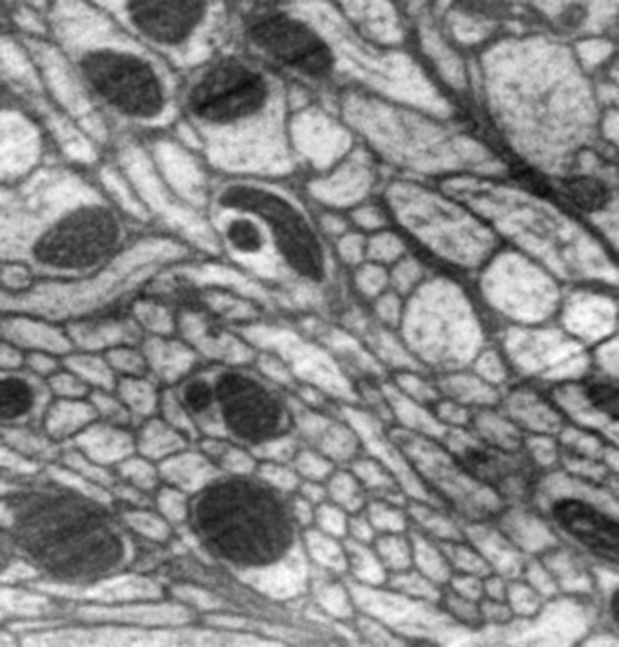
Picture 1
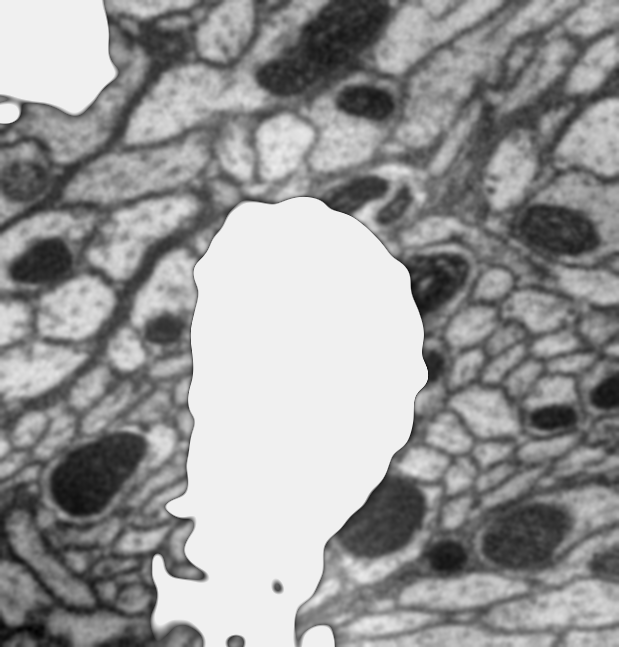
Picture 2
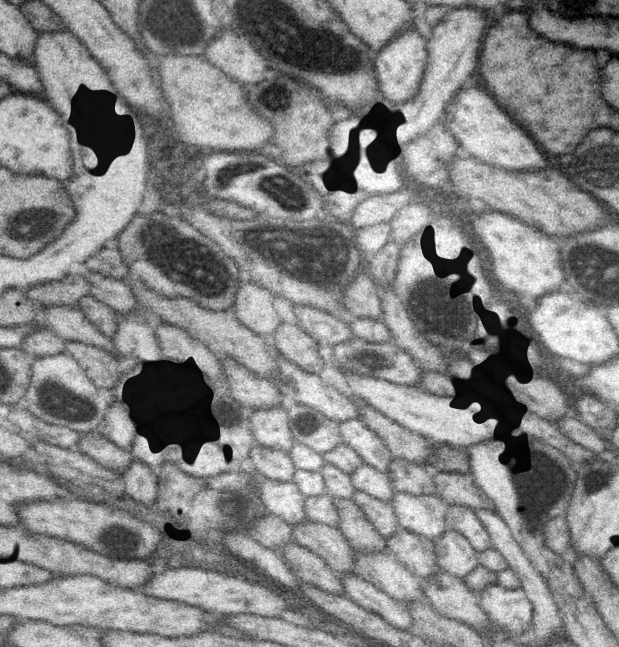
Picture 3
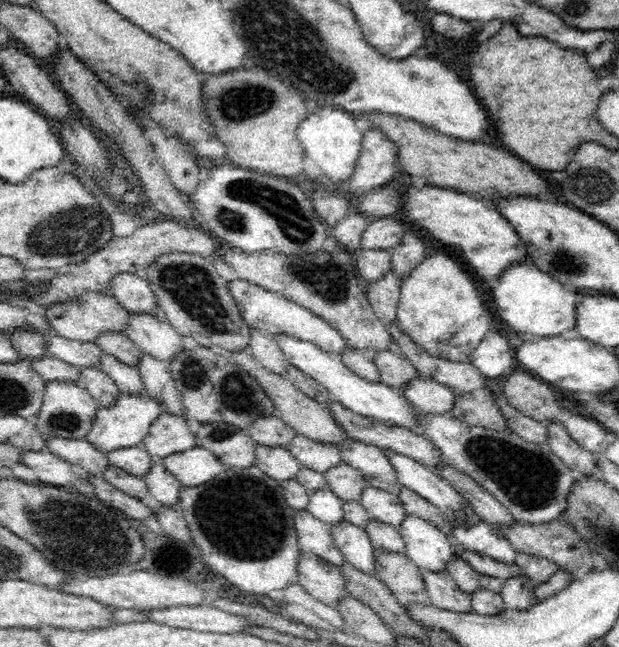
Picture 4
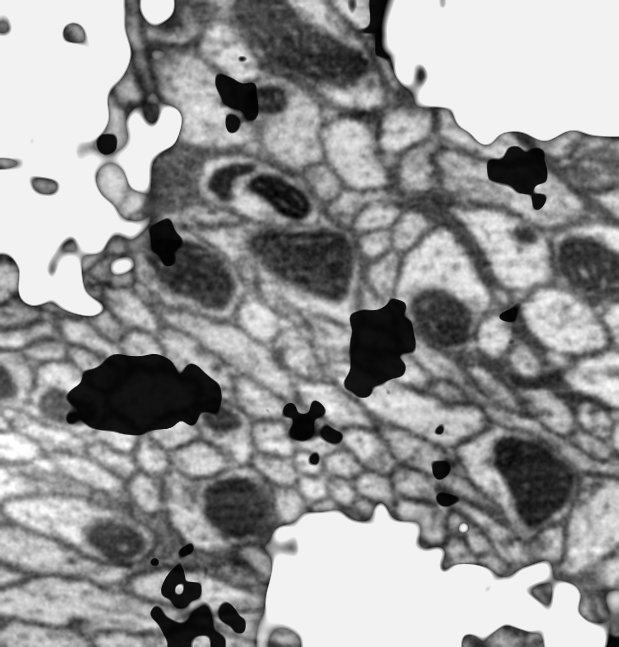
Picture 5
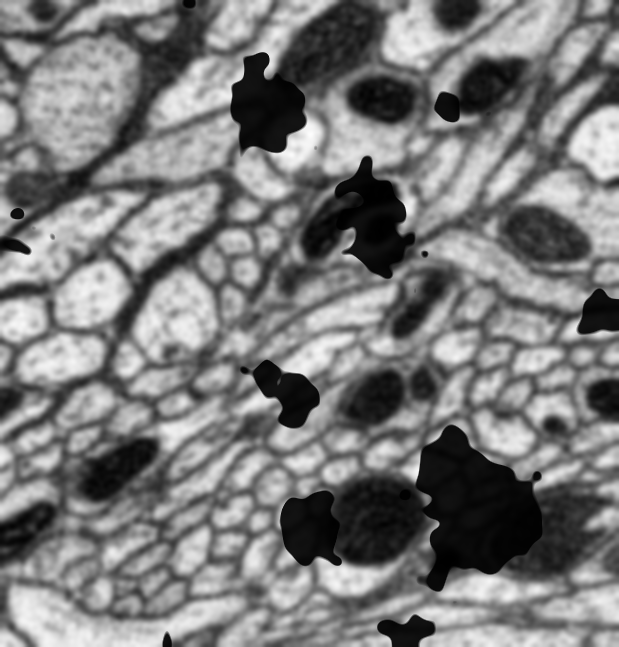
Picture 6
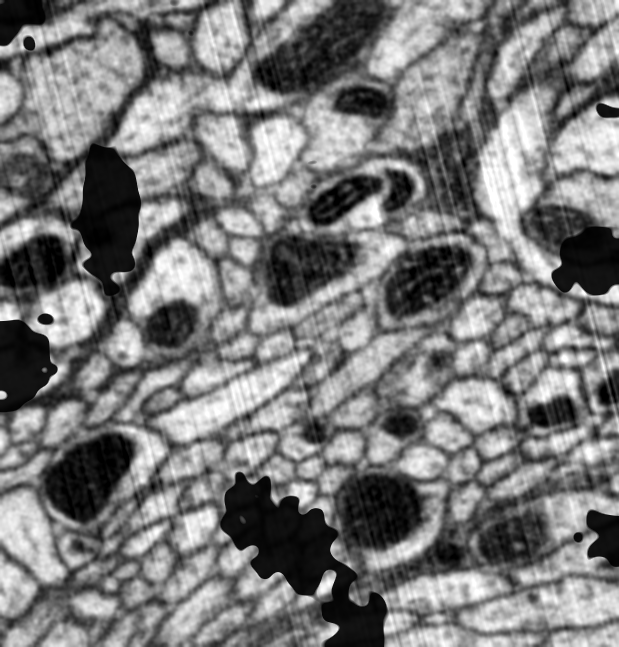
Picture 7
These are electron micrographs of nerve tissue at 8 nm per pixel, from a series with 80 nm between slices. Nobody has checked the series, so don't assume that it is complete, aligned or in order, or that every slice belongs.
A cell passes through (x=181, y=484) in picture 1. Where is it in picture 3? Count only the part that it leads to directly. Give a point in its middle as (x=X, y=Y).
(x=203, y=459)

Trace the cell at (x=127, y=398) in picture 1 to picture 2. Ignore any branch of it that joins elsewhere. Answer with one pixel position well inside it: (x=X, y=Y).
(x=492, y=373)

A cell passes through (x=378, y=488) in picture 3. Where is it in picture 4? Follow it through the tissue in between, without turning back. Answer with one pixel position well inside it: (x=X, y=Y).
(x=385, y=507)

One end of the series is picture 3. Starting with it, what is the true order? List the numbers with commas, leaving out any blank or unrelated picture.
3, 5, 7, 2, 4, 6, 1

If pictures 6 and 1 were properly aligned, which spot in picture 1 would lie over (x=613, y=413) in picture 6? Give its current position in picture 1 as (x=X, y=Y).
(x=5, y=413)

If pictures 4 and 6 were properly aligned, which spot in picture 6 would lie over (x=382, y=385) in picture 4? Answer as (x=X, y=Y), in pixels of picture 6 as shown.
(x=236, y=385)

